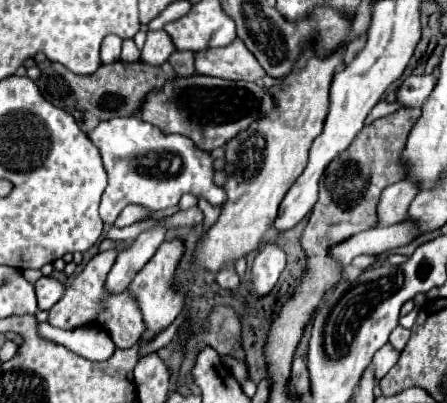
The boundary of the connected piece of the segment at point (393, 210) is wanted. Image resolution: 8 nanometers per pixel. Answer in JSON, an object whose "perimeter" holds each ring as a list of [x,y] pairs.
{"perimeter":[[[400,181],[386,187],[378,201],[376,227],[390,227],[408,217],[408,207],[416,197],[416,187],[410,181]]]}

